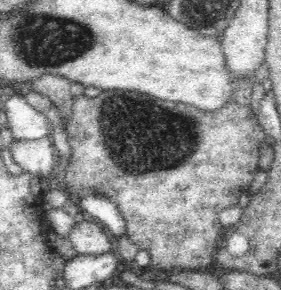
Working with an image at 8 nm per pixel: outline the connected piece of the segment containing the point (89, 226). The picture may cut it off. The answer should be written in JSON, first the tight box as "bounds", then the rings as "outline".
{"bounds":[68,218,115,254],"outline":[[[84,218],[76,223],[68,234],[77,254],[94,254],[115,251],[115,245],[108,240],[98,221]]]}

